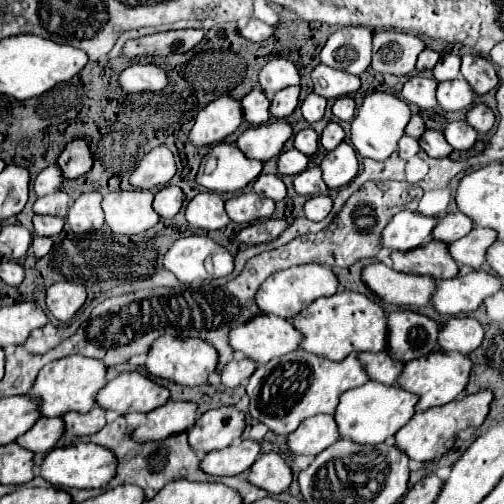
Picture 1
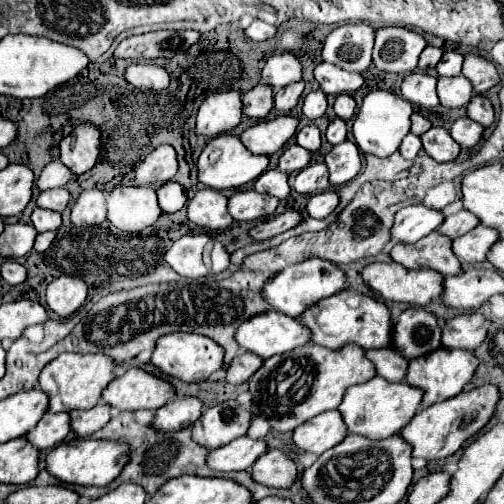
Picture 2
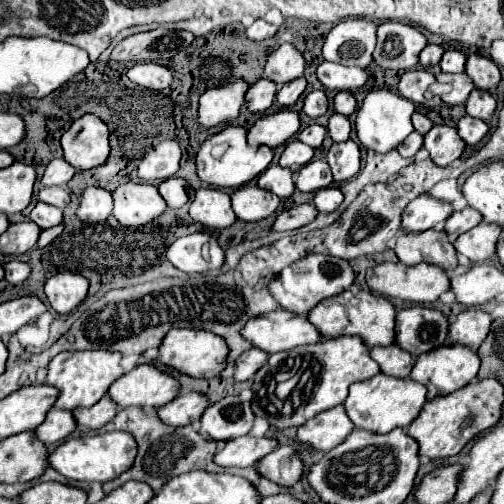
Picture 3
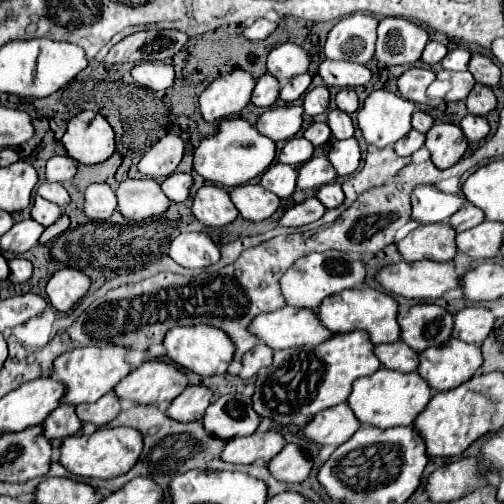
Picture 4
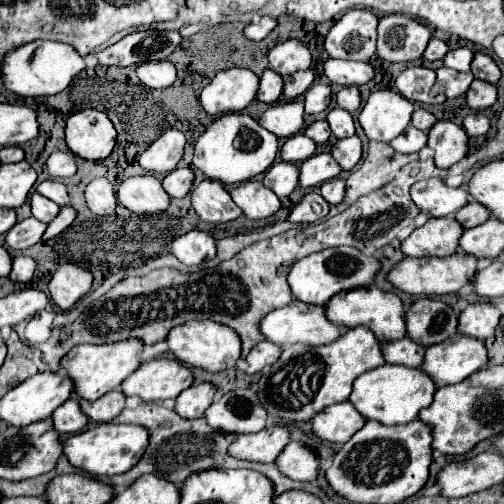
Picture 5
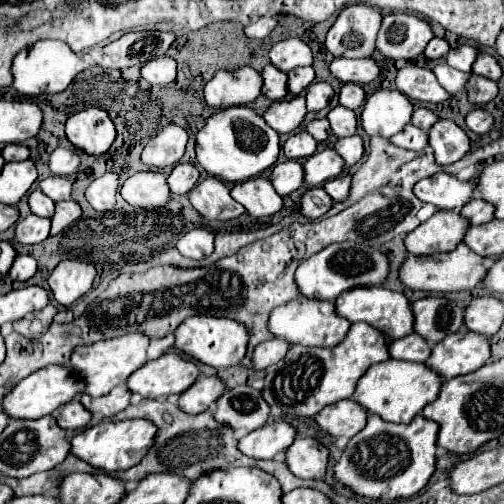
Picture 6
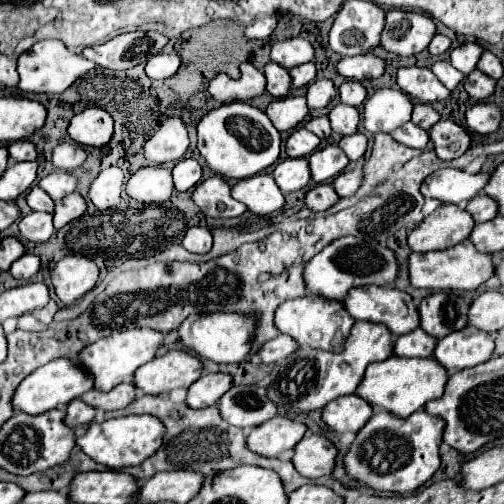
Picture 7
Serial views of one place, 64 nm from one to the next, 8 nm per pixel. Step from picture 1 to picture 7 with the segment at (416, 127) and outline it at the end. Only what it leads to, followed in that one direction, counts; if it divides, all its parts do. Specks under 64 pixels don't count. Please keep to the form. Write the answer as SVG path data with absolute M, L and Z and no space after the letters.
M416 104L412 112L412 122L422 130L430 130L440 120L440 114L430 104Z

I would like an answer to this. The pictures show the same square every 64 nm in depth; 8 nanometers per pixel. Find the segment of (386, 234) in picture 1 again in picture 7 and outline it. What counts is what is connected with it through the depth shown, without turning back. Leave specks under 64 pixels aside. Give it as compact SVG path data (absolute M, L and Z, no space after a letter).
M442 168L432 172L422 186L420 194L424 198L434 198L442 204L458 204L464 206L468 200L472 200L486 184L488 174L468 174L456 168Z

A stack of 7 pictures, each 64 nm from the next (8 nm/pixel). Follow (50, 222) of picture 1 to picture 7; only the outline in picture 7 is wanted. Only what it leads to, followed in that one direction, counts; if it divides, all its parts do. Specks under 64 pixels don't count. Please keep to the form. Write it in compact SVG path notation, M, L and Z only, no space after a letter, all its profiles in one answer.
M34 186L34 188L30 190L30 194L26 196L26 200L28 200L28 206L30 206L32 210L36 210L36 212L48 212L48 214L54 212L54 202L52 202L52 198L50 198L40 186Z

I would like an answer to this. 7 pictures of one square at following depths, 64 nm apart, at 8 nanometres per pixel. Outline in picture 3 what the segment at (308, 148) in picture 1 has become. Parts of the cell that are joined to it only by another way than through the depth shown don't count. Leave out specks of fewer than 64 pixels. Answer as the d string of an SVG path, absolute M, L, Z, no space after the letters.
M310 124L308 128L304 128L300 134L298 134L298 140L312 146L312 148L320 148L322 140L326 136L326 128L322 128L320 124Z

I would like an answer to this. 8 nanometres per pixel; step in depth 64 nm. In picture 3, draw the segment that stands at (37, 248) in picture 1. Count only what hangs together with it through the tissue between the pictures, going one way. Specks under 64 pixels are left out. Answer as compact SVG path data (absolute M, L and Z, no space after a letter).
M60 224L60 226L56 226L56 228L48 228L48 230L42 230L42 234L40 234L40 238L38 238L38 248L44 248L44 246L48 246L60 232L64 230L64 226Z

